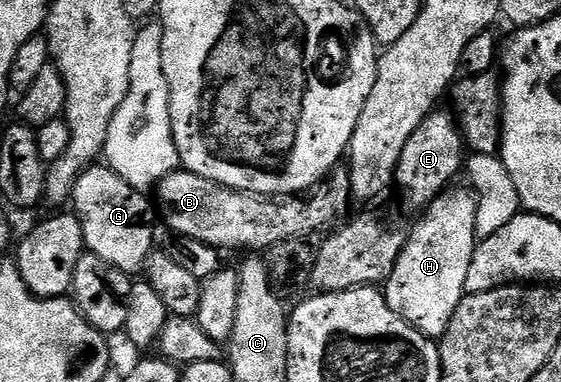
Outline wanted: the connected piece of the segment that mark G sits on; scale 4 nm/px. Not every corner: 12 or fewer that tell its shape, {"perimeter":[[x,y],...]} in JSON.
{"perimeter":[[98,163],[71,198],[86,250],[130,275],[153,246],[148,196]]}

